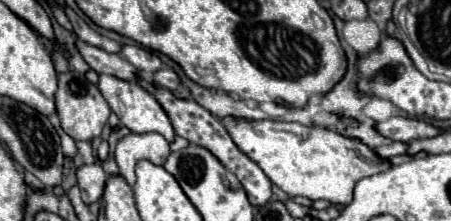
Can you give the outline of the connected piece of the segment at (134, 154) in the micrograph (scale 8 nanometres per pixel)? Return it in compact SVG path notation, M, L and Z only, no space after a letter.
M130 132L128 136L120 138L116 144L116 164L120 168L120 176L132 186L134 184L134 164L142 158L154 162L154 164L164 164L170 154L168 140L162 138L162 134L134 134Z

